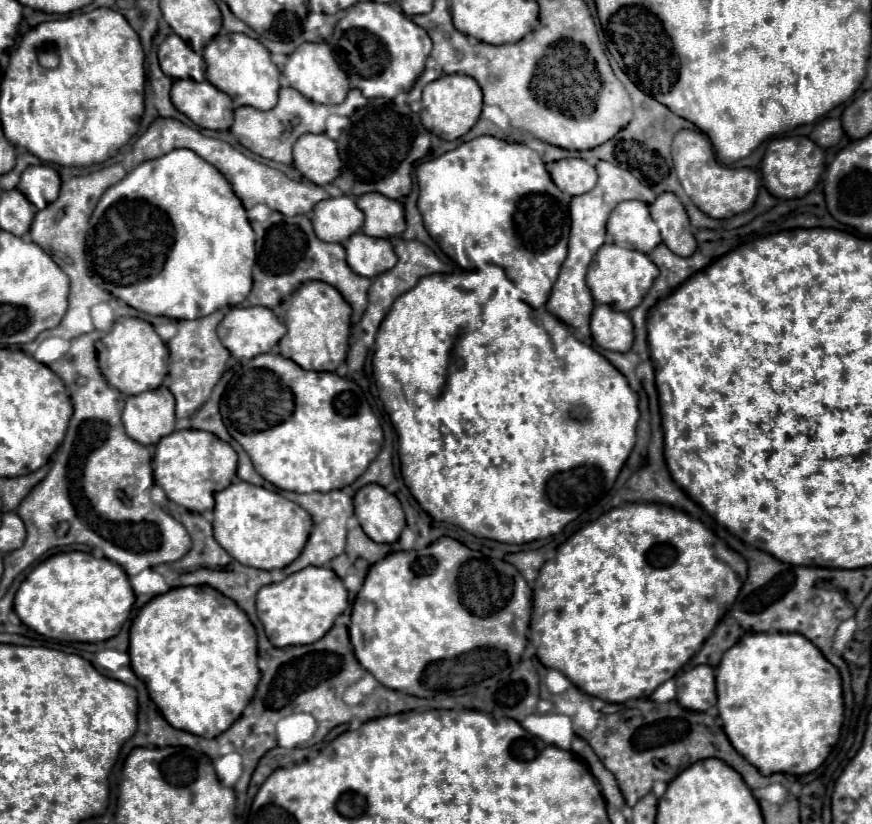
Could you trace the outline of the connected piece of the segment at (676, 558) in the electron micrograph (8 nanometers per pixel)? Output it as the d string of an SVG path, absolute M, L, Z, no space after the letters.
M657 502L625 504L603 514L597 522L581 528L577 534L573 534L567 542L563 542L557 548L557 556L553 560L547 560L543 564L535 580L535 586L532 588L531 642L537 648L539 660L547 668L561 670L577 688L581 688L583 692L591 696L597 696L605 702L617 702L617 704L631 698L649 698L659 684L663 684L665 680L671 680L683 668L683 664L695 652L699 652L699 648L703 646L703 642L707 640L715 624L735 602L745 576L747 576L747 562L743 560L743 556L731 550L723 540L719 540L701 520L695 520L687 512L675 510L667 504L657 504Z

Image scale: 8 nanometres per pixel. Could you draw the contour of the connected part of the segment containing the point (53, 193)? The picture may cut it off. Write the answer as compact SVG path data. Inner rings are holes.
M29 166L17 184L17 190L27 196L31 204L35 204L39 210L43 210L49 202L53 202L59 196L59 174L51 166Z

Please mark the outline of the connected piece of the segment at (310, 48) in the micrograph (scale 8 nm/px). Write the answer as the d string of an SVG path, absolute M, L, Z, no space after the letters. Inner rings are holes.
M305 42L301 44L287 60L283 68L285 78L289 80L291 88L299 90L305 98L319 102L319 104L339 104L345 100L349 92L347 74L339 68L339 64L333 58L333 50L325 42Z

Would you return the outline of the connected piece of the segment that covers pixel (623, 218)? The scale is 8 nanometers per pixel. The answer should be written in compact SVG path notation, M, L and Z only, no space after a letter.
M639 200L617 204L607 220L607 232L617 246L627 246L629 250L645 254L661 244L661 234L649 214L649 206Z

